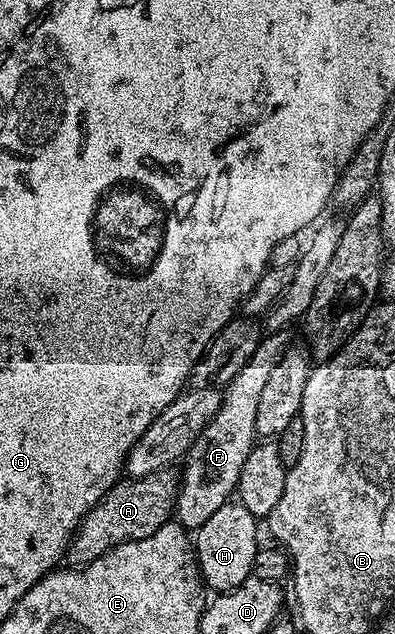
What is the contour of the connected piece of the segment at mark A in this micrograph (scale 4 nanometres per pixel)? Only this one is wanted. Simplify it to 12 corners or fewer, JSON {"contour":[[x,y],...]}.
{"contour":[[180,476],[116,483],[67,549],[86,567],[169,522]]}

